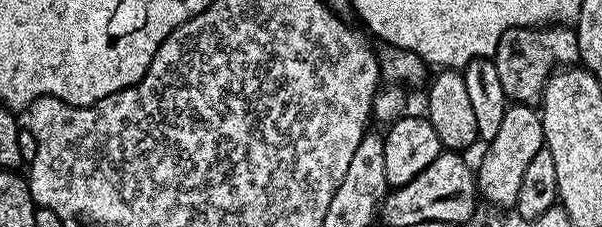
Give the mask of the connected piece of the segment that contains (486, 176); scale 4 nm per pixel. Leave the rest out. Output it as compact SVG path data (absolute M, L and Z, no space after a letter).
M512 103L504 111L502 125L498 125L498 137L487 140L486 147L488 152L481 157L480 168L474 171L479 198L497 209L515 208L526 165L530 165L534 153L545 150L540 111L527 103Z

